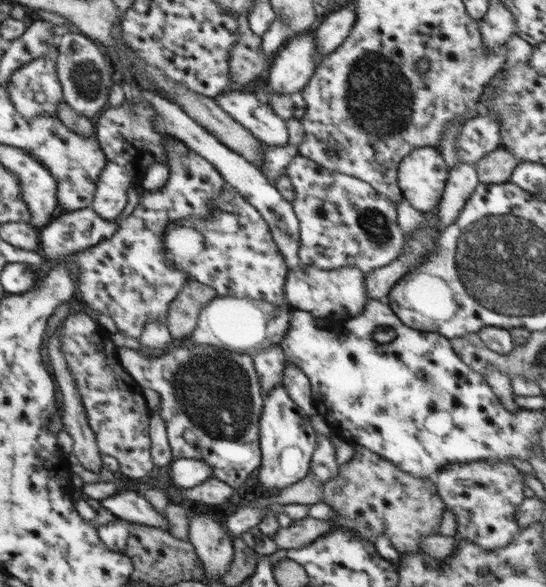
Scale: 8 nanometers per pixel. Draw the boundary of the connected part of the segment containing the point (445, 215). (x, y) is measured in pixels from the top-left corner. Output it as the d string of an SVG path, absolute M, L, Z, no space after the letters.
M459 163L449 171L444 194L437 206L441 228L450 226L458 219L458 213L462 211L478 183L475 163Z

